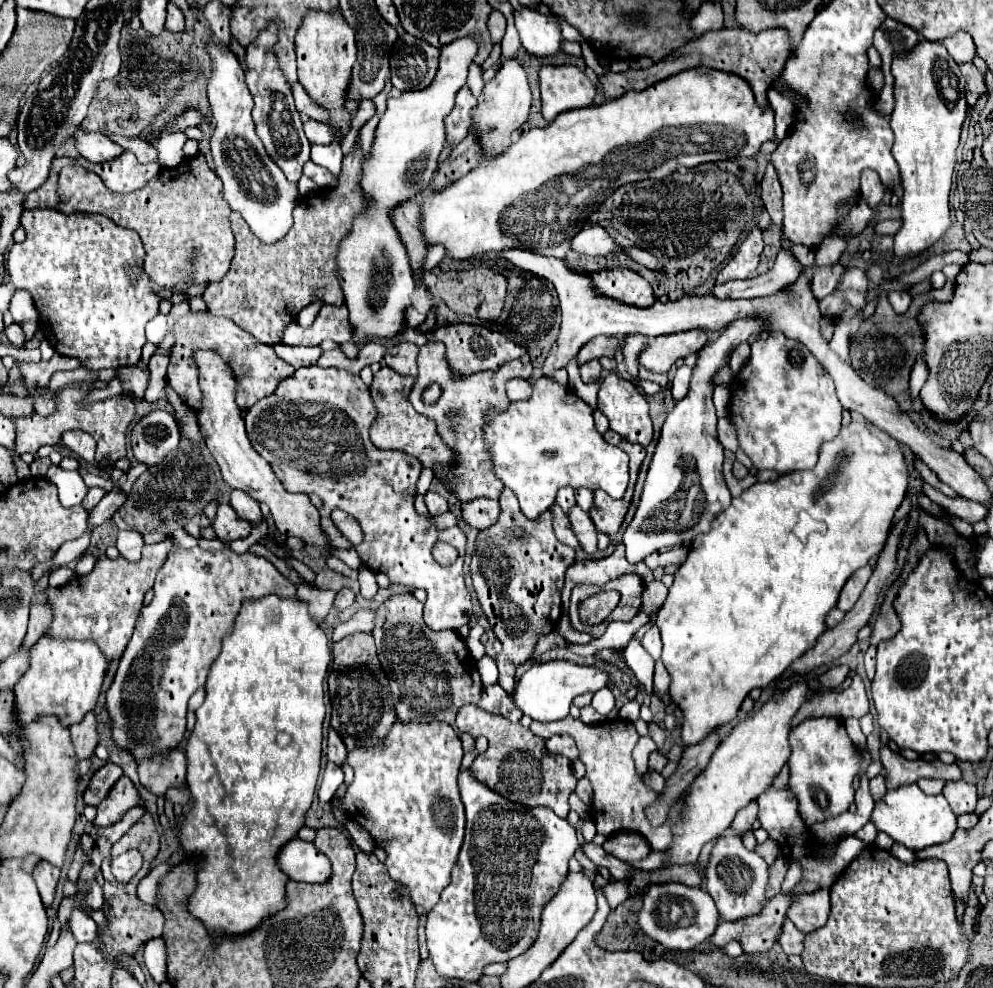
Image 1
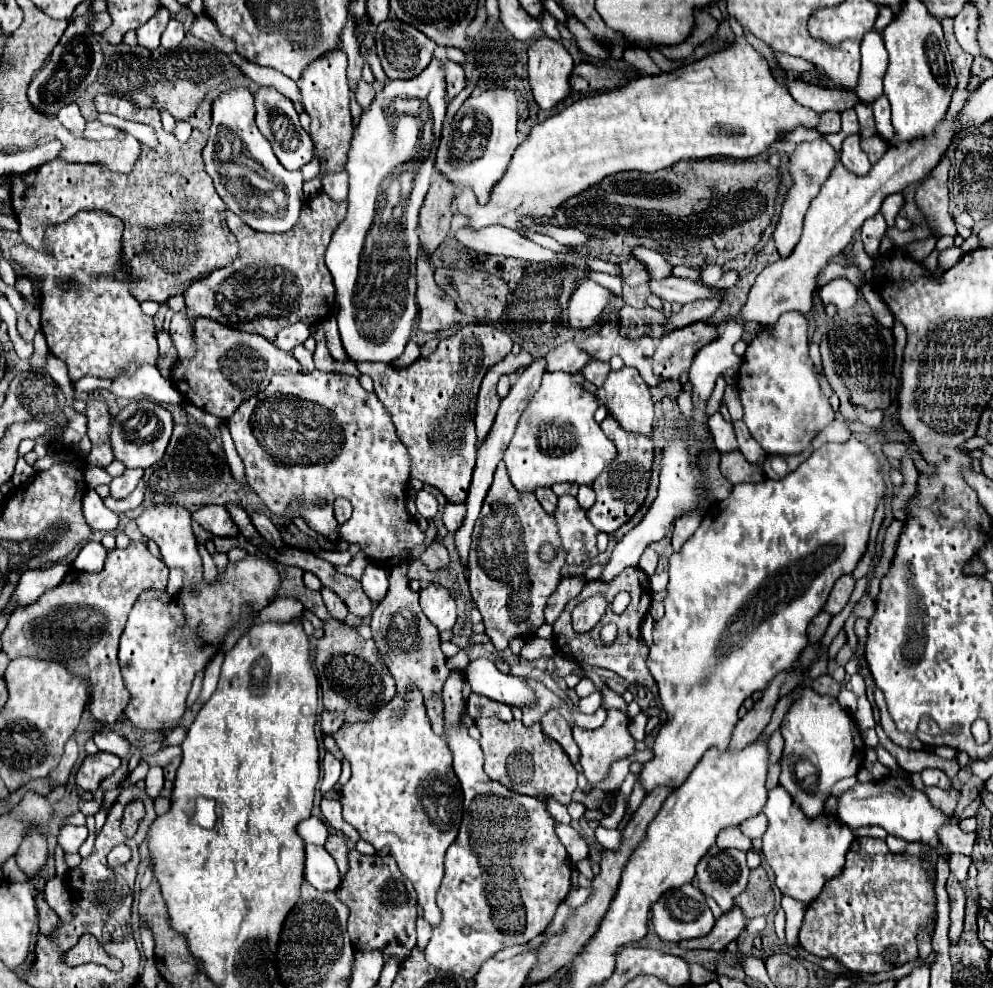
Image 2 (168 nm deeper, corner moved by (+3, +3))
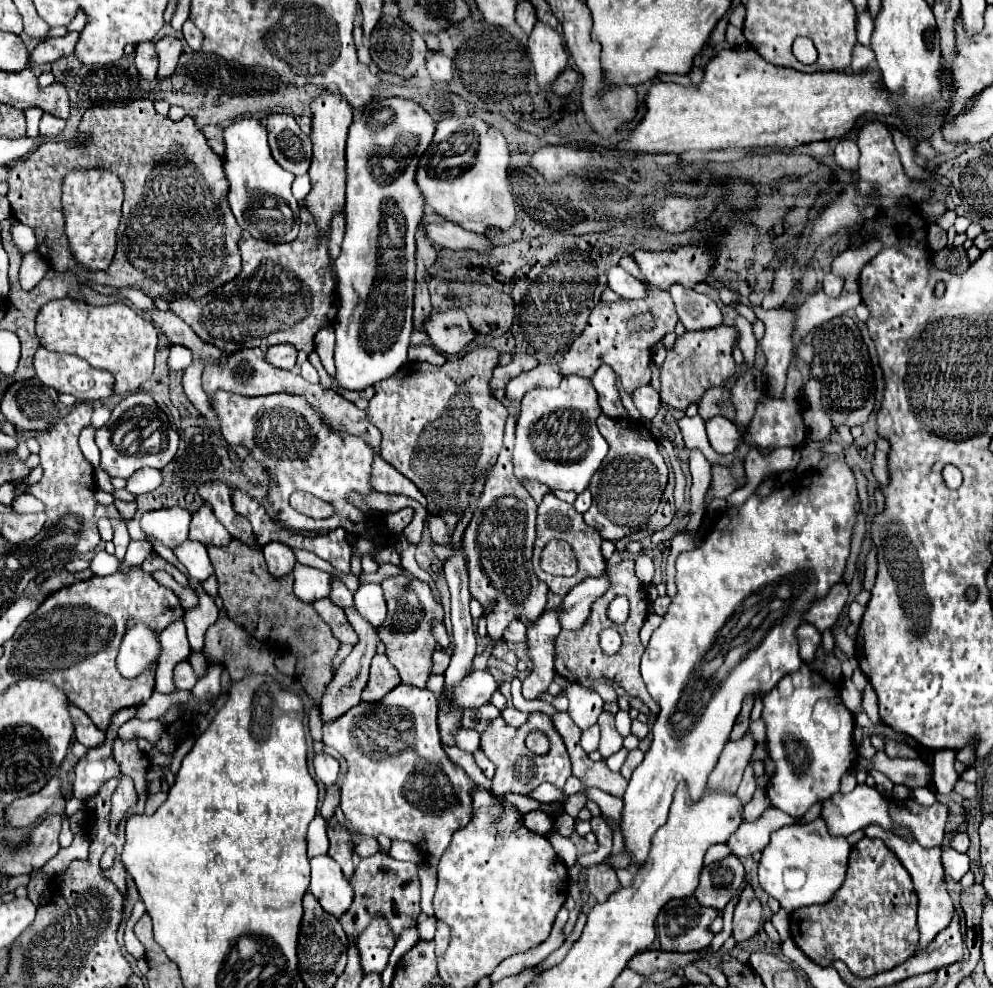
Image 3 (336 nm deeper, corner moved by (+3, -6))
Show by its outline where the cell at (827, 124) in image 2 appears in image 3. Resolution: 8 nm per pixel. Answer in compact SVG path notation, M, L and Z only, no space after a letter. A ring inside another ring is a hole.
M847 139L847 141L839 141L835 147L835 163L841 169L847 169L851 173L859 171L859 149L855 145L855 141Z

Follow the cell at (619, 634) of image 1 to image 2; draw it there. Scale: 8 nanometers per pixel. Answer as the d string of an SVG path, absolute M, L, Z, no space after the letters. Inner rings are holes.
M533 638L529 640L523 648L521 648L521 654L519 658L523 660L535 660L535 658L545 658L545 656L553 656L557 652L555 644L551 640L543 640L543 638Z

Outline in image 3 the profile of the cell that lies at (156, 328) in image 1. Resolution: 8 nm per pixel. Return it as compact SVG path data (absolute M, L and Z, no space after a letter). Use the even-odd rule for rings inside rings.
M171 345L171 349L169 349L169 357L167 357L167 365L169 365L171 371L179 373L179 371L183 371L185 367L189 367L191 361L193 361L193 355L191 355L191 351L189 351L187 347Z

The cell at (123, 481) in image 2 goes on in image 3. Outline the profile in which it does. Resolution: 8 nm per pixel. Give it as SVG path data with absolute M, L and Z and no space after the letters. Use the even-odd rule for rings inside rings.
M145 467L145 469L139 469L139 473L133 473L127 479L125 489L137 497L141 493L149 493L149 491L157 489L159 485L161 485L161 471Z

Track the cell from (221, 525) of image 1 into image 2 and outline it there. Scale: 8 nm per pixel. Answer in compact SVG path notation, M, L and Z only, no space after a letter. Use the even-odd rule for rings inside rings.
M203 506L199 508L199 512L193 512L191 516L213 536L235 536L239 532L223 506Z

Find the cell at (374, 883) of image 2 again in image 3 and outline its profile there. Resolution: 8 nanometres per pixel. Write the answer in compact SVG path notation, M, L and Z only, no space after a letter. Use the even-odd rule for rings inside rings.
M377 853L373 857L365 857L359 861L353 877L349 879L349 885L353 887L355 897L353 897L351 907L347 909L347 913L341 915L339 921L351 941L355 941L377 915L389 921L389 927L395 933L395 937L401 937L403 929L417 925L417 917L421 913L417 865L395 861L393 857L385 853Z

